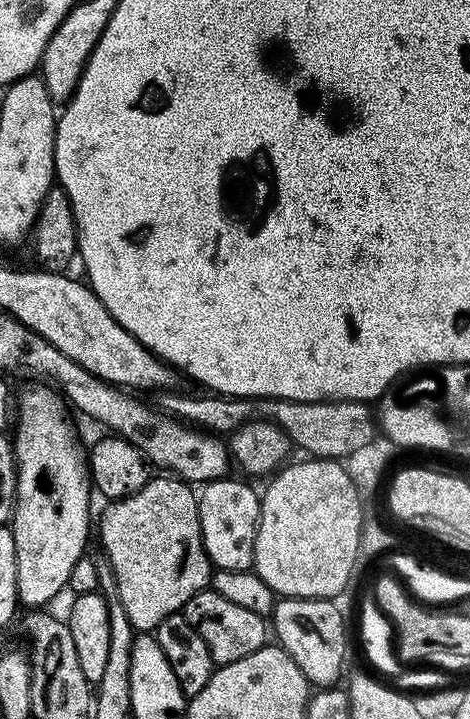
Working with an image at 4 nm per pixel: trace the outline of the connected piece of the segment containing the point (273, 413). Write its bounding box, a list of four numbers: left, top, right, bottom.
[159,394,378,461]

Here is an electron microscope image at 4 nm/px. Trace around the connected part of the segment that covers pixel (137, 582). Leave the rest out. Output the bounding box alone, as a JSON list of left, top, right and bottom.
[100,474,214,634]

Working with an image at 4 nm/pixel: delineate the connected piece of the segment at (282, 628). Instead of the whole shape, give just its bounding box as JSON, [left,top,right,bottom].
[270,598,348,686]

